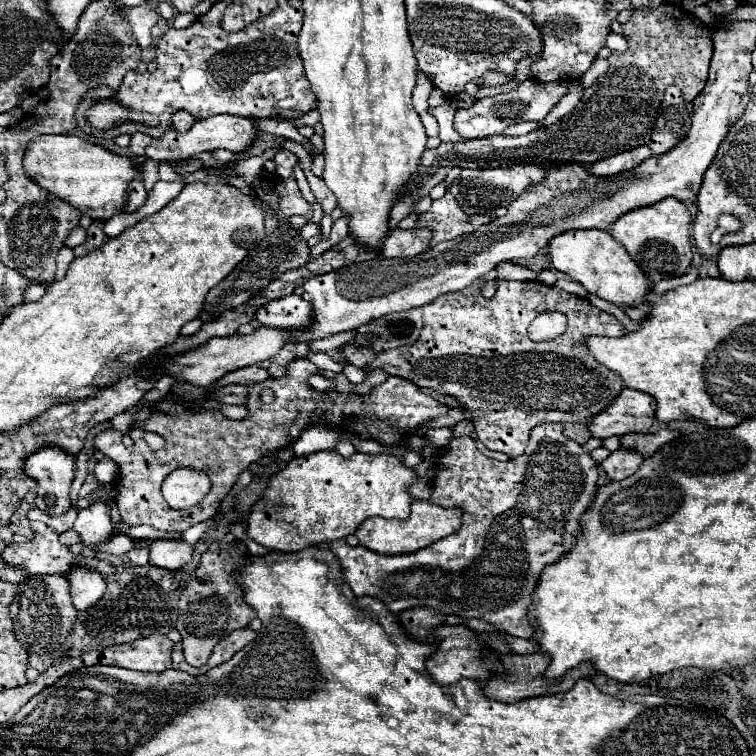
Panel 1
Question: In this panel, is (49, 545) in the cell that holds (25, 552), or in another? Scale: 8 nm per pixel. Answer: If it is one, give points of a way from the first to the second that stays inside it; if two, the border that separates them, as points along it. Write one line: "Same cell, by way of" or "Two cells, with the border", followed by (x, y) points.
Same cell, by way of (36, 543)

